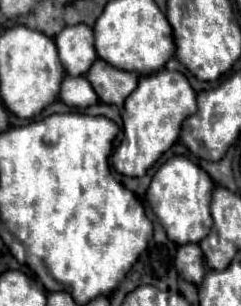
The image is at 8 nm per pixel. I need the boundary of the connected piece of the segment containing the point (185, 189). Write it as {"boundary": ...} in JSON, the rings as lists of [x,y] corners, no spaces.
{"boundary":[[[171,157],[165,161],[151,179],[147,189],[147,203],[151,205],[153,213],[157,215],[159,223],[165,227],[167,237],[177,245],[199,243],[211,231],[211,191],[213,181],[211,177],[191,159],[187,157]]]}

